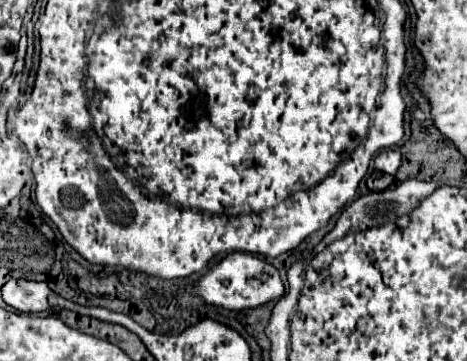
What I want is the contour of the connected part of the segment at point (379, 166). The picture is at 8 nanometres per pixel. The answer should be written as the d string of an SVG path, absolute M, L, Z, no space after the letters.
M384 150L376 156L374 164L376 164L376 170L394 176L402 164L402 154L398 150Z

